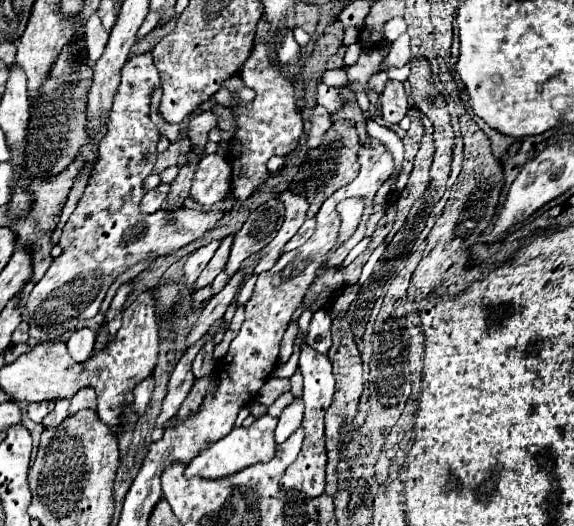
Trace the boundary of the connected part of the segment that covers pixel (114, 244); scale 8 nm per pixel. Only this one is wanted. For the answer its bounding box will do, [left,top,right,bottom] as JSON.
[27,52,225,342]

